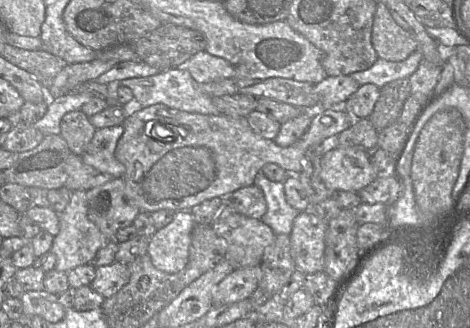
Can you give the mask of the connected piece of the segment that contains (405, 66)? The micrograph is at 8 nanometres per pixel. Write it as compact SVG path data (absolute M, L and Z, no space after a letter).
M419 50L399 62L378 58L369 69L353 72L350 77L356 80L359 85L371 83L381 88L391 81L409 78L417 70L422 60L423 54Z

